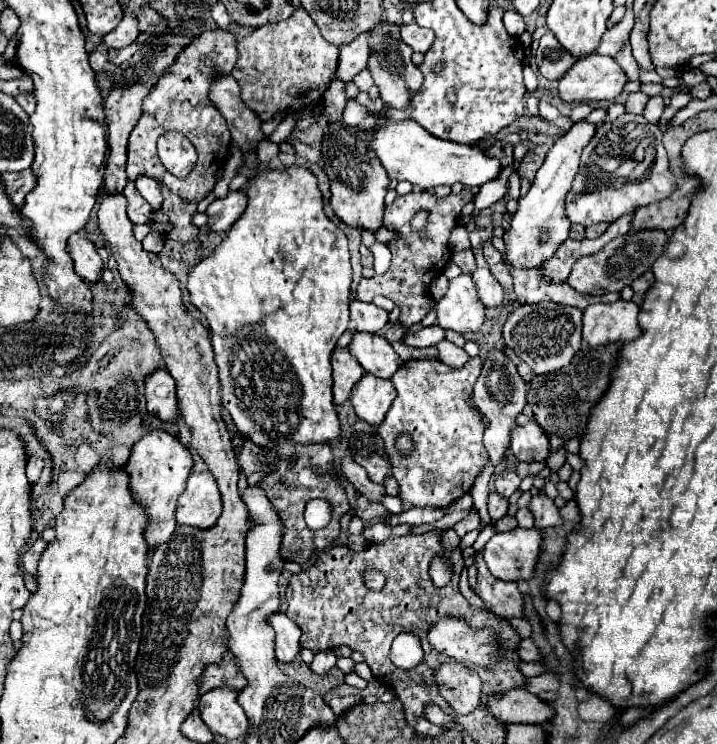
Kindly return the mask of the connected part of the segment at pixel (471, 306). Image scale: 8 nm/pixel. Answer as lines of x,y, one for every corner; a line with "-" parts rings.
467,273
449,281
449,289
435,309
437,325
443,329
467,333
483,325
483,305
477,297
477,285
473,285
473,277

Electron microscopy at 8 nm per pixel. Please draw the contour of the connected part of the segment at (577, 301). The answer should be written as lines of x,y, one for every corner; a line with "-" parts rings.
507,263
507,269
513,277
513,287
515,287
515,297
519,303
541,303
541,301
553,301
561,305
571,305
585,309
591,305
591,299
585,297
583,293
577,293
567,281
555,283
555,281
545,281
543,265
539,269
519,269

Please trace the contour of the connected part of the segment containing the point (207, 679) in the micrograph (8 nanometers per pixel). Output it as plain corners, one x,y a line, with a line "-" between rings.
233,659
207,665
205,673
197,679
199,695
205,695
209,689
215,689
215,687
231,687
241,691
245,685
247,685
247,679
241,675

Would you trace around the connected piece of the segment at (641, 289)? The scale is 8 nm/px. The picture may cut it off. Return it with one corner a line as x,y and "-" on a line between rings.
649,271
649,273
641,275
637,281
633,281
633,291
635,291
637,295
643,295
649,287
653,287
653,281
655,281
655,277
653,277
653,273

